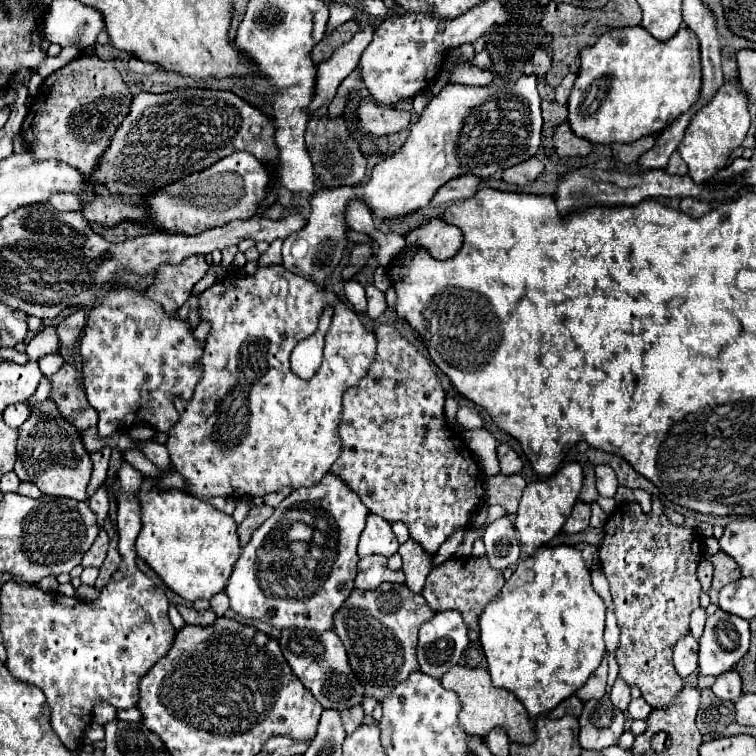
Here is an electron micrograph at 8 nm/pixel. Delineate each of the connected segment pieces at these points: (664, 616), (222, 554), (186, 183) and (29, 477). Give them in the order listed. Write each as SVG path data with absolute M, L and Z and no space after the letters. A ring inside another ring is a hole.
M653 496L653 516L647 516L637 502L627 502L615 510L605 524L605 538L601 542L599 556L611 586L617 624L621 630L621 646L615 654L619 676L629 686L637 686L651 706L671 704L677 692L683 688L683 680L673 668L673 644L679 640L679 636L687 636L689 616L695 608L699 608L701 586L697 580L697 566L701 562L701 554L703 548L695 524L673 524L657 496Z
M143 478L137 496L141 506L141 532L135 542L137 556L155 570L169 590L189 602L197 598L209 600L225 590L241 552L235 520L207 500L187 496L183 490L159 490L151 478Z
M235 152L225 156L211 168L191 174L163 192L155 192L151 196L153 204L153 222L161 224L167 232L183 232L183 234L199 234L203 230L219 228L229 224L231 220L245 220L257 212L257 202L265 198L265 190L271 178L267 176L265 166L255 160L249 152Z
M51 400L39 402L31 406L31 410L31 418L19 428L15 474L19 476L19 480L35 484L43 494L85 500L85 488L89 484L93 464L87 450L81 444L79 432L71 422L67 422L59 416L59 412L55 412Z

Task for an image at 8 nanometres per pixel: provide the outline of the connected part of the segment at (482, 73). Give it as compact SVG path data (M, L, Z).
M461 64L461 66L455 66L455 68L453 68L451 80L453 80L453 82L467 84L467 86L481 86L481 88L483 88L483 86L487 86L487 84L493 84L493 72L491 72L491 70L477 68L477 66Z

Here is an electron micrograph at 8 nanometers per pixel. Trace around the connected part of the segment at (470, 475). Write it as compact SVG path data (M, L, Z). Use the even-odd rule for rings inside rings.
M381 324L379 328L375 328L373 334L377 338L375 360L367 376L363 376L363 380L359 380L355 388L349 388L347 396L343 396L343 416L339 424L341 454L331 466L331 474L339 476L363 500L369 512L373 512L367 516L365 530L361 532L359 556L393 556L399 548L399 542L389 526L393 522L403 522L409 528L411 538L417 540L417 544L421 544L425 552L435 554L439 546L459 528L467 528L471 524L471 516L475 516L475 508L483 506L485 494L487 504L499 504L507 512L515 514L523 488L527 484L525 478L521 474L499 474L487 478L485 484L485 474L469 452L467 444L445 422L445 392L429 360L403 334L399 334L393 324Z

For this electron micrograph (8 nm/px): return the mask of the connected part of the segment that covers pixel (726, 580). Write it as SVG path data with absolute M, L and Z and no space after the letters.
M719 550L717 554L713 554L711 562L713 562L713 568L715 568L715 576L713 576L713 588L715 590L721 590L725 584L731 584L731 582L735 582L735 580L741 578L739 566L723 550Z

